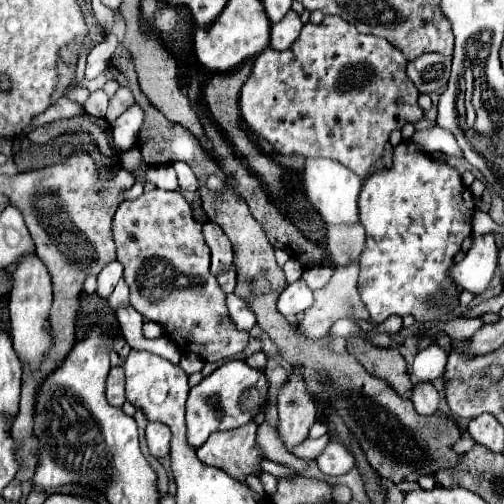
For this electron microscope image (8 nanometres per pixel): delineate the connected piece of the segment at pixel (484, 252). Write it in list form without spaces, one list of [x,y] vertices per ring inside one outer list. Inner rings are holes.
[[[478,235],[472,237],[472,247],[468,255],[460,263],[454,264],[448,273],[456,283],[460,283],[462,289],[468,289],[476,295],[490,285],[496,269],[496,259],[498,249],[494,235]]]

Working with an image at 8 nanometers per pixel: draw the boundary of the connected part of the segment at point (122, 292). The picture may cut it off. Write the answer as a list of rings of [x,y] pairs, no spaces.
[[[120,279],[120,283],[116,285],[114,293],[110,295],[108,303],[110,303],[110,307],[112,307],[112,309],[116,309],[120,303],[128,303],[128,285],[126,285],[126,281],[124,281],[124,279]]]

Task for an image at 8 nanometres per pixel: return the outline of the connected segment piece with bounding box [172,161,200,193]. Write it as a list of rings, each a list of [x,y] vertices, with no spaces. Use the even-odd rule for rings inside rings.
[[[182,161],[172,163],[172,167],[174,167],[174,169],[176,169],[176,173],[178,173],[178,183],[180,183],[180,189],[186,189],[186,191],[196,193],[200,185],[198,185],[198,179],[196,179],[196,175],[192,173],[192,169],[190,169],[186,163],[182,163]]]

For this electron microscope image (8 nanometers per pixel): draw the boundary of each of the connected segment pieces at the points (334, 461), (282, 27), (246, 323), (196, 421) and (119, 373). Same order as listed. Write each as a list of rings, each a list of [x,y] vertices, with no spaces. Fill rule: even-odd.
[[[330,439],[320,457],[316,457],[316,465],[326,475],[344,475],[354,467],[354,457],[348,453],[344,443]]]
[[[290,11],[284,17],[284,21],[272,25],[272,31],[270,31],[270,47],[276,49],[276,51],[288,49],[298,39],[300,29],[302,29],[300,17],[294,11]]]
[[[236,293],[228,295],[228,309],[230,309],[230,317],[238,329],[250,331],[254,327],[254,323],[256,323],[254,311],[240,295],[236,295]]]
[[[228,361],[218,367],[212,375],[204,377],[196,387],[190,389],[190,397],[186,403],[186,441],[190,447],[198,449],[214,431],[228,431],[252,421],[252,415],[240,409],[240,395],[244,389],[258,389],[262,397],[268,397],[268,379],[264,371],[252,369],[246,361]]]
[[[112,367],[108,381],[106,381],[106,397],[108,403],[114,407],[122,407],[122,403],[126,401],[126,393],[124,393],[124,369],[122,367]]]

